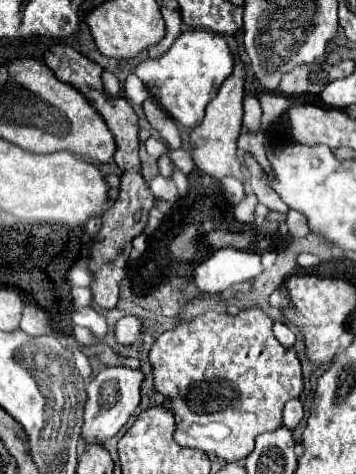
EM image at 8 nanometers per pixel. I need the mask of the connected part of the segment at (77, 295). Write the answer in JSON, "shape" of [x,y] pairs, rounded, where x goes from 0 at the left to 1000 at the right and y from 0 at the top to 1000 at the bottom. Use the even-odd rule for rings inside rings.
{"shape":[[[205,605],[199,622],[211,643],[256,643],[256,618],[244,605]]]}

